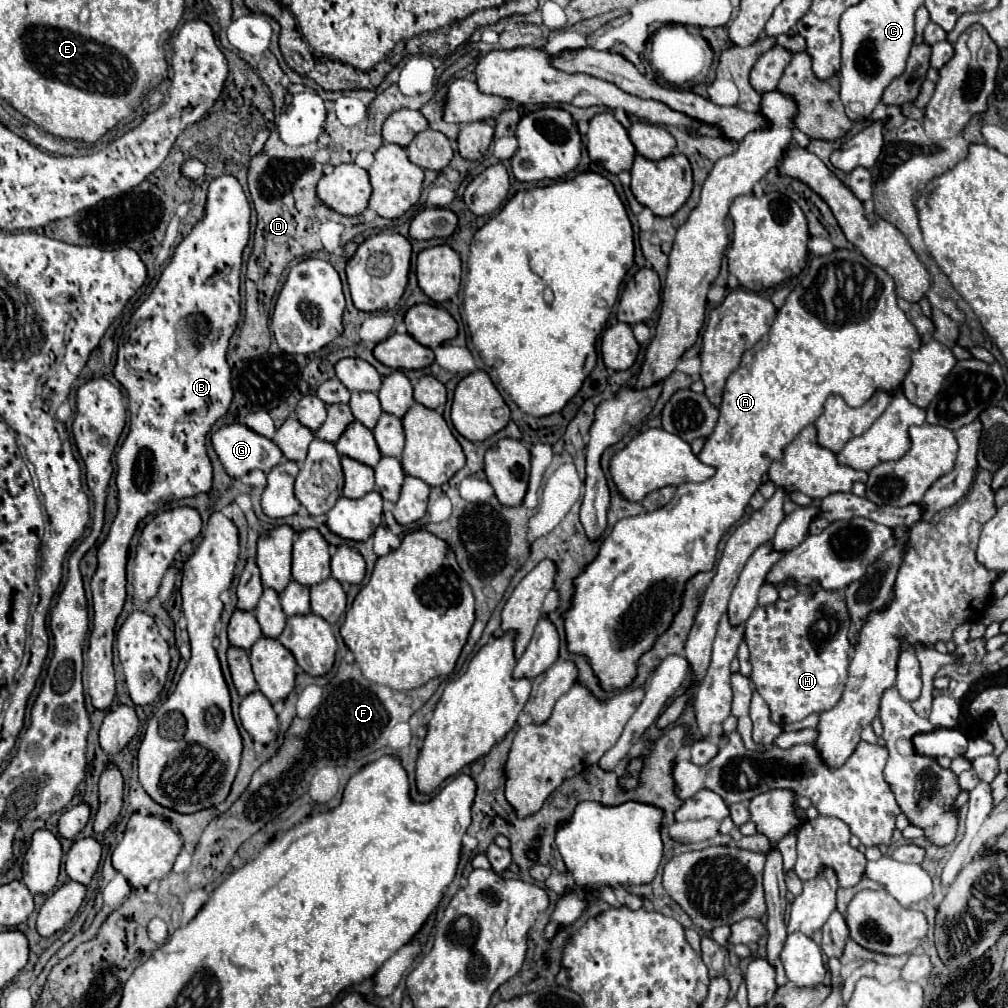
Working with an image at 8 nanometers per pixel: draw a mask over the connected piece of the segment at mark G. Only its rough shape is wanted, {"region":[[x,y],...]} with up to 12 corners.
{"region":[[242,423],[218,429],[212,445],[234,479],[268,473],[282,459],[272,439]]}

